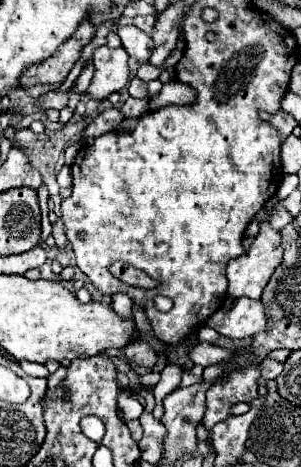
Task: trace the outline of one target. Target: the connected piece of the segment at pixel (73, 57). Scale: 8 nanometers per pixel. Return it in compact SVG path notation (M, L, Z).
M87 18L75 30L75 36L71 36L67 44L59 46L59 52L55 52L51 60L45 60L43 64L33 64L31 68L27 68L27 72L23 72L23 86L63 82L71 72L73 64L81 58L81 50L93 40L93 36L95 36L95 24L91 18Z

